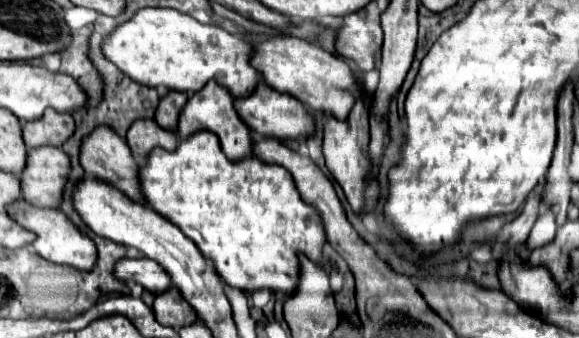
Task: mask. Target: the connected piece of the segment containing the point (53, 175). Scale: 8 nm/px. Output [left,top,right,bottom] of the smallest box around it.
[18,146,70,208]

